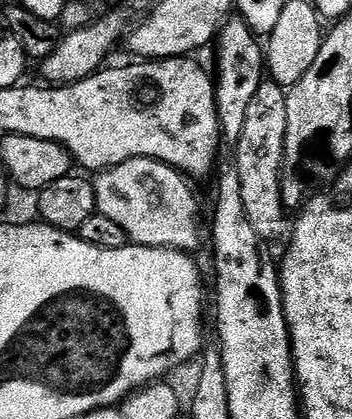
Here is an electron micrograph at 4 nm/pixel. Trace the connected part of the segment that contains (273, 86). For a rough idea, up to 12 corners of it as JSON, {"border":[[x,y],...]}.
{"border":[[264,80],[249,102],[235,165],[249,226],[286,235],[280,194],[288,102]]}

